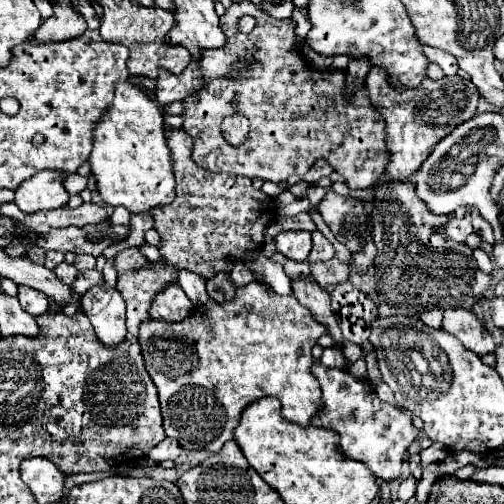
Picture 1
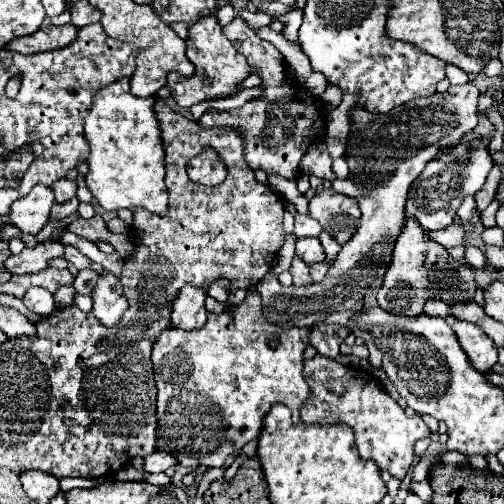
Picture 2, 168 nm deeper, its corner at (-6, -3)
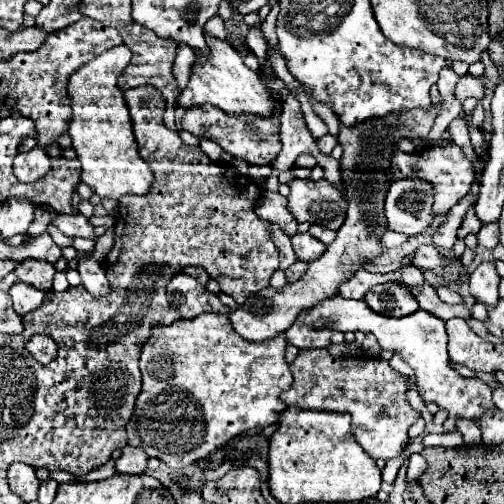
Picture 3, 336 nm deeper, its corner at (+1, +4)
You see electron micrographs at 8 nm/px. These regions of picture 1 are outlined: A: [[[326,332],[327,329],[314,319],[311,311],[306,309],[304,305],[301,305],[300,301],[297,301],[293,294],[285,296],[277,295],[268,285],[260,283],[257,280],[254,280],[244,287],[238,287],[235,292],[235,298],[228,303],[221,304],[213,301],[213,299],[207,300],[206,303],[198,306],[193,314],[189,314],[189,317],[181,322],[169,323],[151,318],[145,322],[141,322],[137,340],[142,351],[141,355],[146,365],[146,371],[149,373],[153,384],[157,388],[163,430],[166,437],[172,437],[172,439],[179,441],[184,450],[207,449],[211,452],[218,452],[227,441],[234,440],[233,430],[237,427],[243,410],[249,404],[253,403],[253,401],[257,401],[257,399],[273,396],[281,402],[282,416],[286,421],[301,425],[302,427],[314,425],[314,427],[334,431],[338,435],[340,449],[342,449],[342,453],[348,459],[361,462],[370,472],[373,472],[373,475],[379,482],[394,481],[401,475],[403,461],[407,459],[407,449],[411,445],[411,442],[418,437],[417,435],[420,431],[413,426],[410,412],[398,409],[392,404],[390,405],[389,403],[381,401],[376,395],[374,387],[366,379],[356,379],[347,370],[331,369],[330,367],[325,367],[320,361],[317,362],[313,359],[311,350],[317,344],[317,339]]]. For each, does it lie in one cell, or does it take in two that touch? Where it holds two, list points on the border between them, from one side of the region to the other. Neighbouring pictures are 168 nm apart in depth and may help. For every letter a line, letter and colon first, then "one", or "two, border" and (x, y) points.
A: two, border (316, 361), (312, 365), (311, 371), (318, 380), (323, 406), (311, 419), (311, 424)

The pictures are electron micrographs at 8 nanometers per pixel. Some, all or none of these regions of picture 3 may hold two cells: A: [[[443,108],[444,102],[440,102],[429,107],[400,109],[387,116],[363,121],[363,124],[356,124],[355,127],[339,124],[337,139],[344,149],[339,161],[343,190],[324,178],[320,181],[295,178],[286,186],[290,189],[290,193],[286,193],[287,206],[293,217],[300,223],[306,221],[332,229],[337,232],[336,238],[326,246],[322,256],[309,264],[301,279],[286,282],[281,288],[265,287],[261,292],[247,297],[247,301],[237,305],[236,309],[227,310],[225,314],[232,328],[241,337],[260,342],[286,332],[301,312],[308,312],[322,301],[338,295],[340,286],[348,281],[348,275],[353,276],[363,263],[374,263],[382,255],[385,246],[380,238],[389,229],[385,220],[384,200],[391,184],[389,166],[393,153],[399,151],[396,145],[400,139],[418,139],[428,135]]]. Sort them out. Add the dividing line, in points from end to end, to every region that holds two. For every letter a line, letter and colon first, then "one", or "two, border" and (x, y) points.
A: two, border (342, 191), (347, 203), (346, 216), (337, 232)

